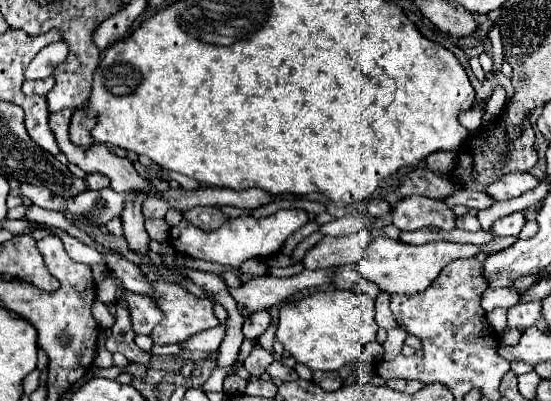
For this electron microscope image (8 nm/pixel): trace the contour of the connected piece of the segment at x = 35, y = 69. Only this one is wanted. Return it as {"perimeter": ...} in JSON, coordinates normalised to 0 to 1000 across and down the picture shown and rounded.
{"perimeter":[[[114,100],[93,110],[93,115],[82,115],[60,145],[60,155],[49,165],[49,200],[93,190],[96,175],[122,150],[122,140],[125,140],[125,120],[122,120],[122,105],[114,105]]]}

